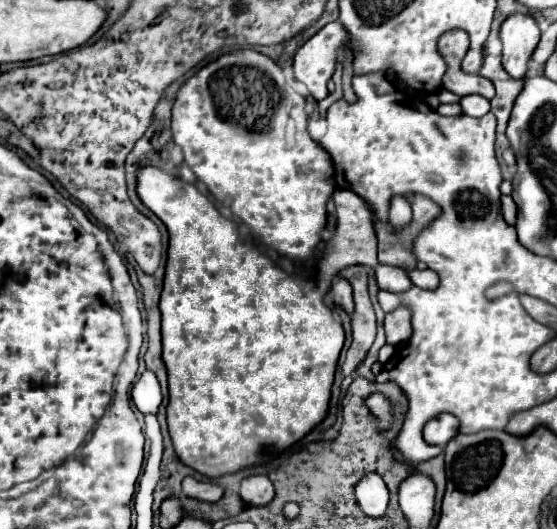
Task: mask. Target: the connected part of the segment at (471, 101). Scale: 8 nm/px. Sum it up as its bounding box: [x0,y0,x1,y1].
[460,96,490,118]

